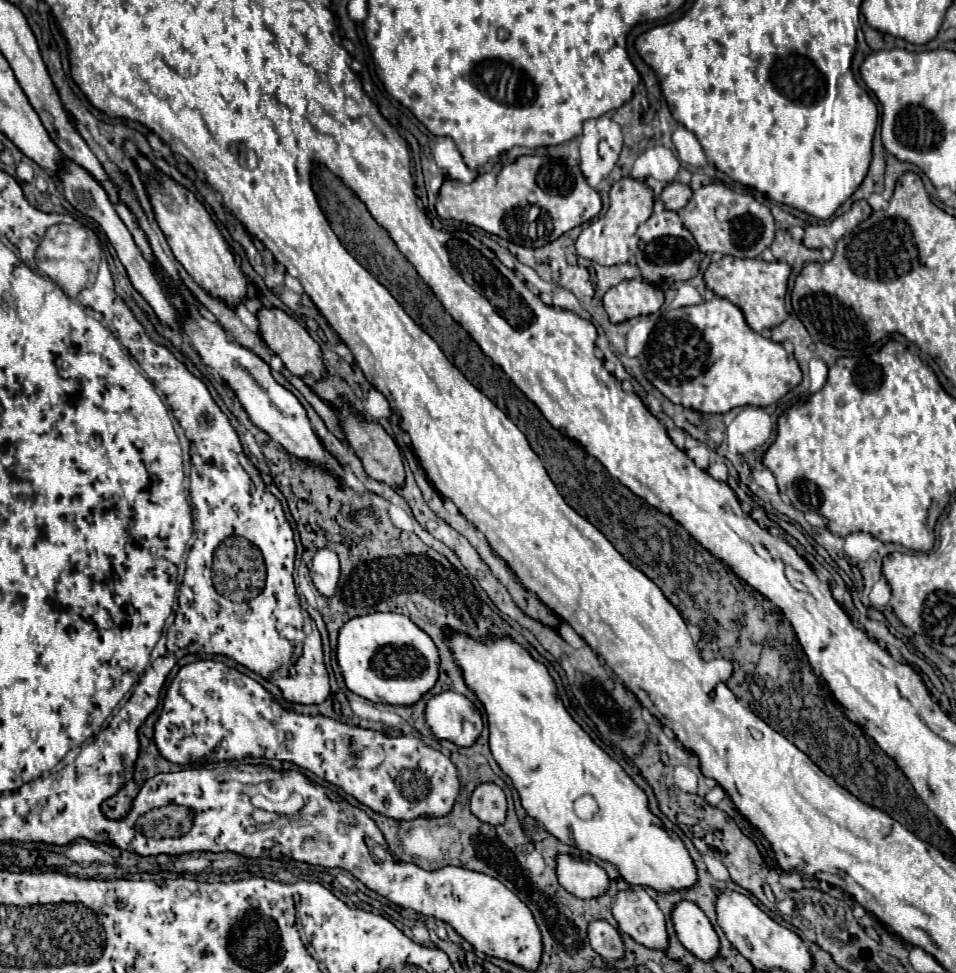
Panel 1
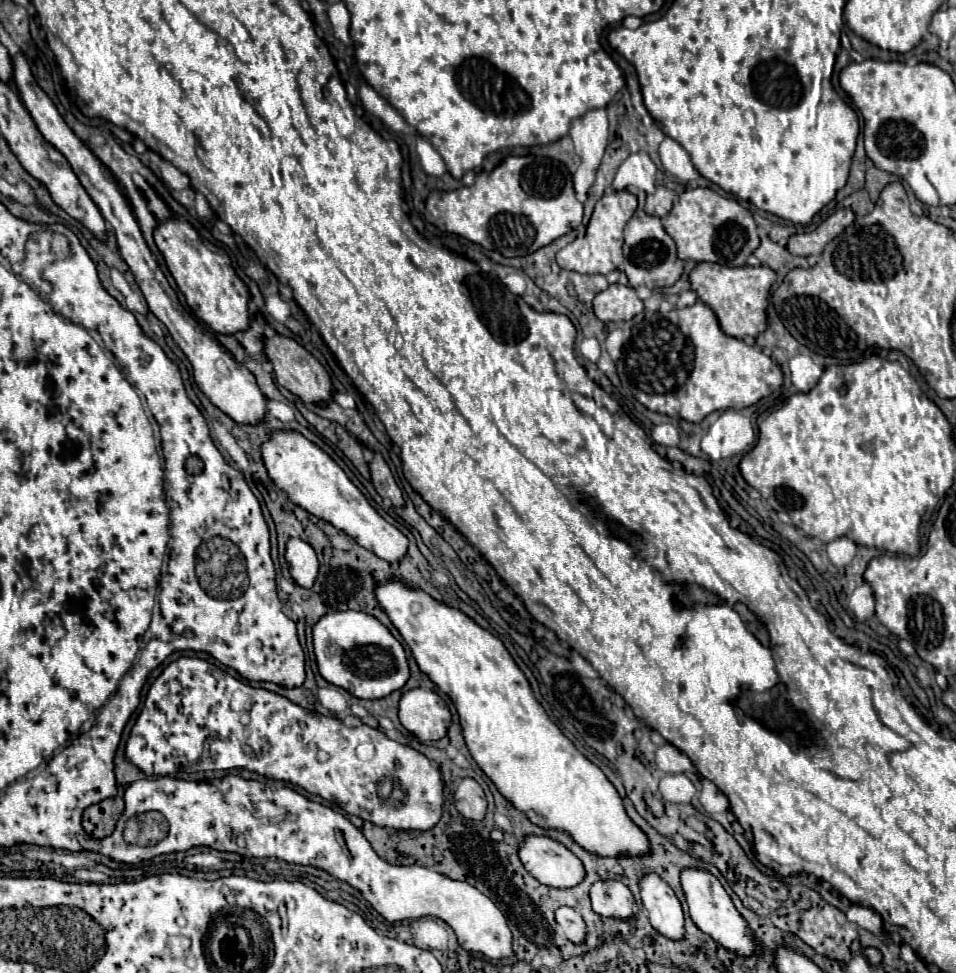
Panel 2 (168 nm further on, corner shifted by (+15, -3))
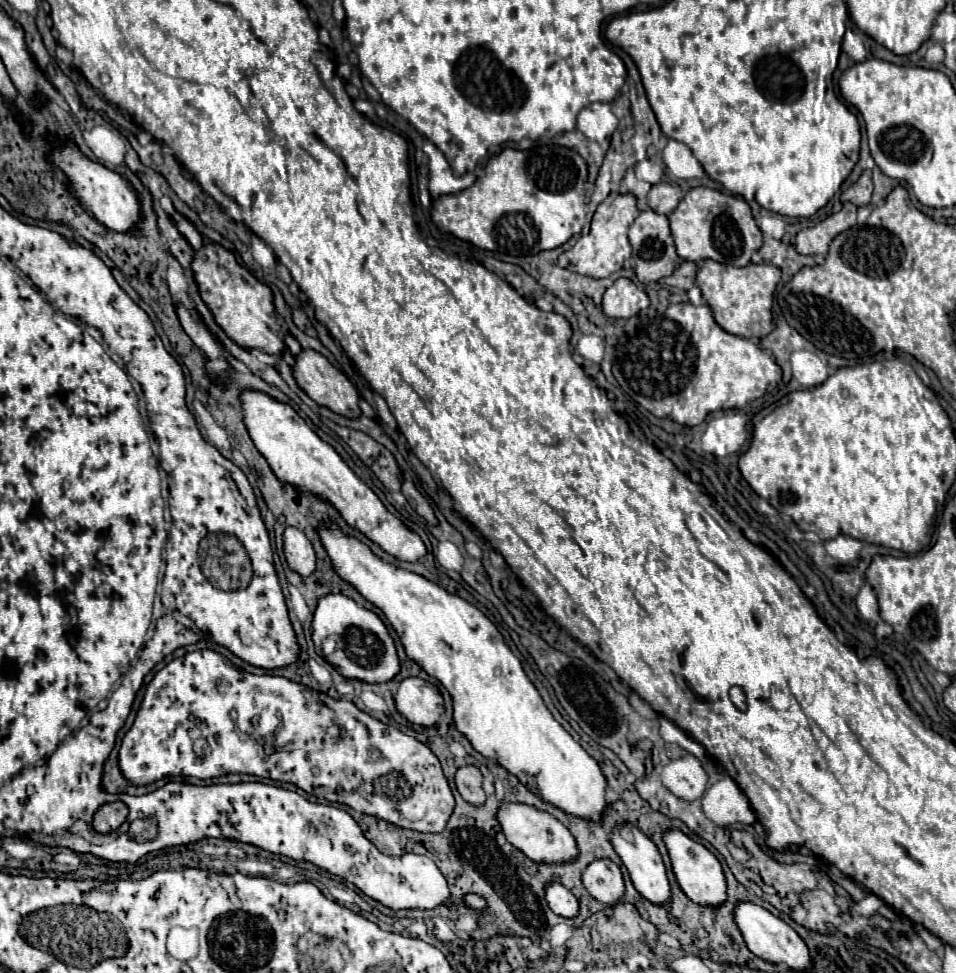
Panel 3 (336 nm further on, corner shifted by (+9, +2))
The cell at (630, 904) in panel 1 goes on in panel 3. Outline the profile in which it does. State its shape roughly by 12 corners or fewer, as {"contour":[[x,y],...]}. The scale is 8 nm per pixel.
{"contour":[[609,858],[583,870],[595,900],[615,904],[625,894],[623,874]]}

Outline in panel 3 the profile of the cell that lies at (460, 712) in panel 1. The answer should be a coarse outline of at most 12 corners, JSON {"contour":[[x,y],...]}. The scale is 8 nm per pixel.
{"contour":[[405,678],[397,710],[413,724],[433,726],[443,714],[439,688]]}

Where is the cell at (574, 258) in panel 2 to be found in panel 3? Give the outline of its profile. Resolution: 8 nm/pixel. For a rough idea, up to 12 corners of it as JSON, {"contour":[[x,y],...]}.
{"contour":[[611,194],[559,266],[607,278],[631,258],[633,194]]}

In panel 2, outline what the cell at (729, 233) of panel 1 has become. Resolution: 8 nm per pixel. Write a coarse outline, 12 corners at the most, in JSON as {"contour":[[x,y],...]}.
{"contour":[[687,189],[661,219],[677,255],[729,267],[759,247],[749,209]]}

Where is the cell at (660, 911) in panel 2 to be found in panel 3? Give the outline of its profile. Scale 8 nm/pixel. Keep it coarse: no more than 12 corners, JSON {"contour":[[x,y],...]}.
{"contour":[[633,824],[611,844],[635,890],[655,904],[671,898],[657,846]]}

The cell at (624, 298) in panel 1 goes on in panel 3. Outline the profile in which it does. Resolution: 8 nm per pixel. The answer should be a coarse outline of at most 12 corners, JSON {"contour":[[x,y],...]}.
{"contour":[[619,278],[603,294],[609,318],[631,318],[649,306],[643,288]]}

